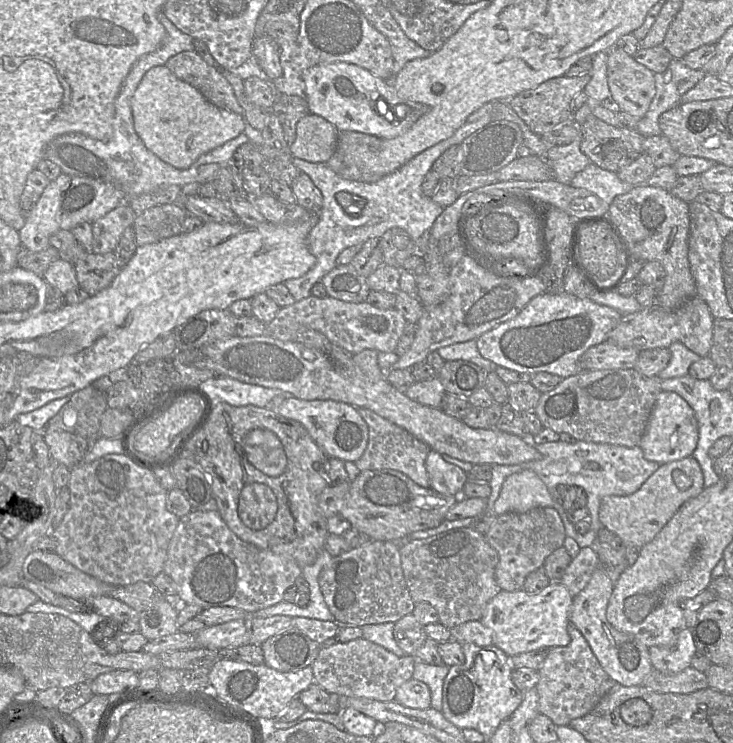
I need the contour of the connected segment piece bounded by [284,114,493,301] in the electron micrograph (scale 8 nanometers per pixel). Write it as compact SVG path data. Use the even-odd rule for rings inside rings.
M490 114L483 116L475 122L463 124L455 133L417 154L406 164L391 174L388 174L374 183L350 181L338 176L325 162L313 163L292 157L292 164L307 174L313 184L321 191L323 204L317 222L311 229L307 238L309 251L316 258L314 266L303 276L289 279L284 282L295 301L300 301L311 295L313 285L330 272L336 265L338 255L347 247L362 245L368 239L382 237L389 229L399 228L406 231L415 242L429 231L437 217L445 209L435 203L431 197L423 194L422 183L434 162L451 146L460 145L464 139L493 122ZM347 192L352 195L354 202L349 210L362 208L357 215L351 215L338 203L336 194Z

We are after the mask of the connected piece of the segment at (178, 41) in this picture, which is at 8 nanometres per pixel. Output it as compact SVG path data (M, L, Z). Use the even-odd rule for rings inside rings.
M158 14L158 20L166 31L161 45L153 52L140 57L125 77L122 87L115 99L115 115L113 120L113 135L108 141L100 141L79 133L67 133L54 138L44 151L44 158L55 163L63 173L77 177L93 178L113 184L126 195L127 200L135 196L150 193L161 186L178 185L181 187L180 197L198 195L200 183L196 182L198 168L205 164L233 164L234 153L248 139L256 146L263 144L262 132L253 128L245 117L244 132L223 145L201 155L188 169L180 170L165 163L146 148L134 129L132 116L132 97L145 73L155 66L165 65L171 57L183 52L193 51L193 38L178 28L165 16Z

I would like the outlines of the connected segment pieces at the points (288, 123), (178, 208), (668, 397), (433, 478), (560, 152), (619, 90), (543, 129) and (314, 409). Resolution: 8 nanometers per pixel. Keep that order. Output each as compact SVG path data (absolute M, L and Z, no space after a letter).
M276 92L271 111L278 118L285 140L290 146L295 141L298 121L310 113L306 99Z
M176 203L148 208L138 215L133 223L137 246L180 234L186 215L183 205Z
M662 391L655 403L639 447L646 460L665 464L691 456L698 442L698 424L690 405L677 393Z
M430 450L425 461L430 488L444 495L460 496L467 473L443 460L442 455Z
M582 135L568 145L549 147L545 154L546 163L553 170L553 179L570 185L573 178L584 170L590 159L580 150Z
M615 44L608 51L607 81L620 111L638 120L647 113L656 94L654 74Z
M590 72L572 78L566 76L553 78L543 82L536 88L526 90L515 96L509 100L509 105L533 133L542 136L554 130L564 121L573 118L571 102L577 94L584 91L590 79Z
M281 394L277 395L272 401L271 401L271 407L265 407L265 408L275 408L275 411L280 414L281 416L292 419L295 421L300 422L308 431L309 435L311 438L314 440L314 442L324 451L324 453L329 457L329 458L338 458L343 461L352 461L355 462L358 460L362 454L364 453L367 444L368 444L368 439L369 439L369 430L368 430L368 425L364 421L364 419L361 417L361 415L358 412L358 409L350 404L344 403L344 402L339 402L339 401L334 401L334 400L303 400L296 398L292 396L291 394Z

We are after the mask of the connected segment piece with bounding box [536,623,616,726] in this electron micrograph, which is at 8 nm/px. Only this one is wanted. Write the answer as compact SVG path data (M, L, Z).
M568 625L571 641L567 646L552 647L538 670L536 685L539 712L548 716L555 725L566 726L573 719L589 713L616 683L603 669L579 629Z

